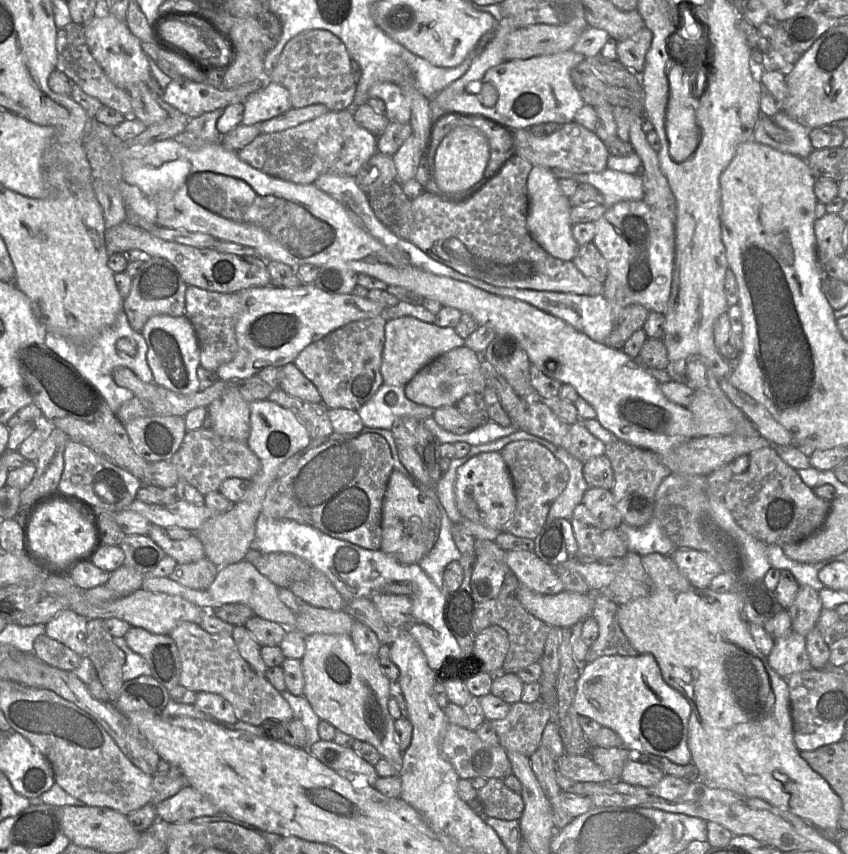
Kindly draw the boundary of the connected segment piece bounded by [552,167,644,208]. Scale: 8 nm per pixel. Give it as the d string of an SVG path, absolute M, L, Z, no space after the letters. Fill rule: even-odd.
M606 168L600 172L573 173L567 170L552 169L557 179L570 178L578 184L589 183L603 195L603 205L608 208L623 200L643 200L643 178L640 174L630 174Z

